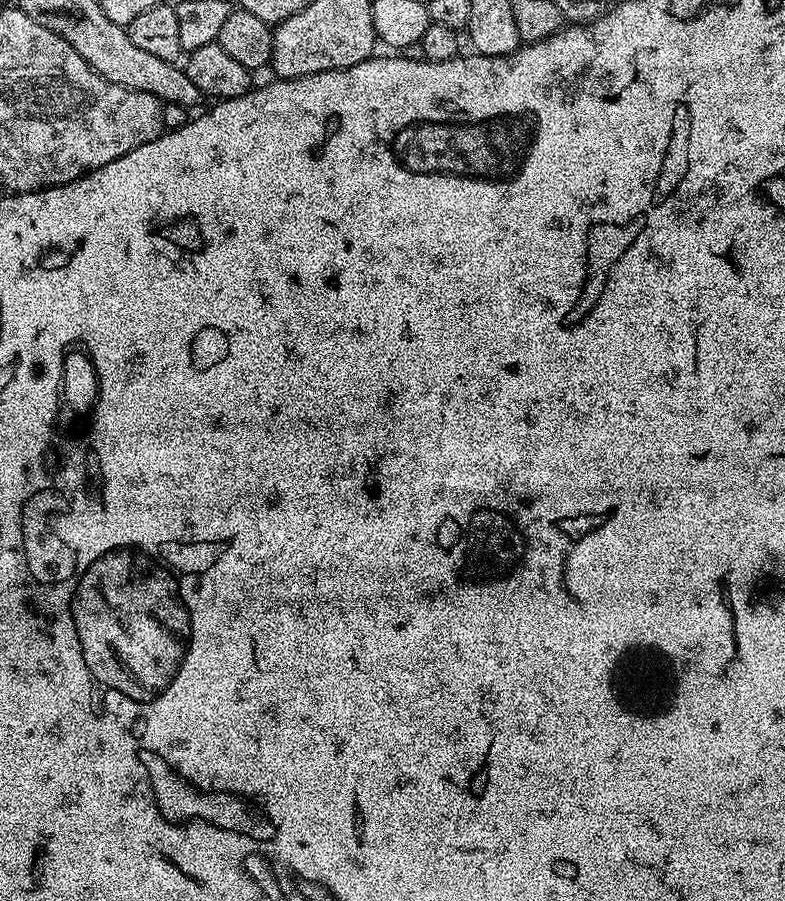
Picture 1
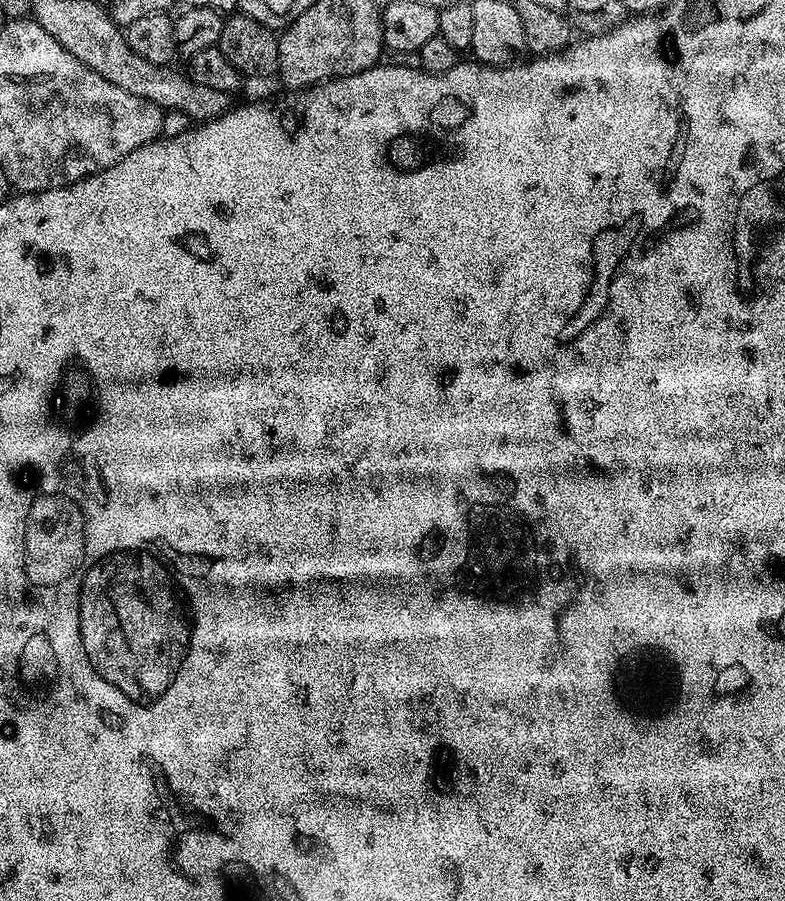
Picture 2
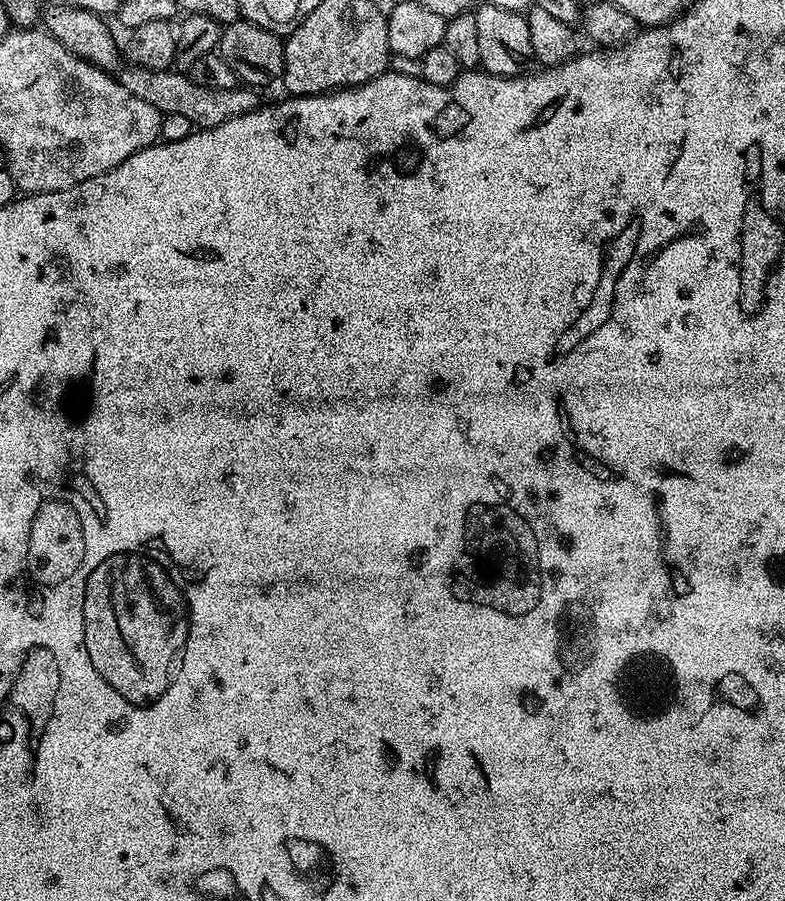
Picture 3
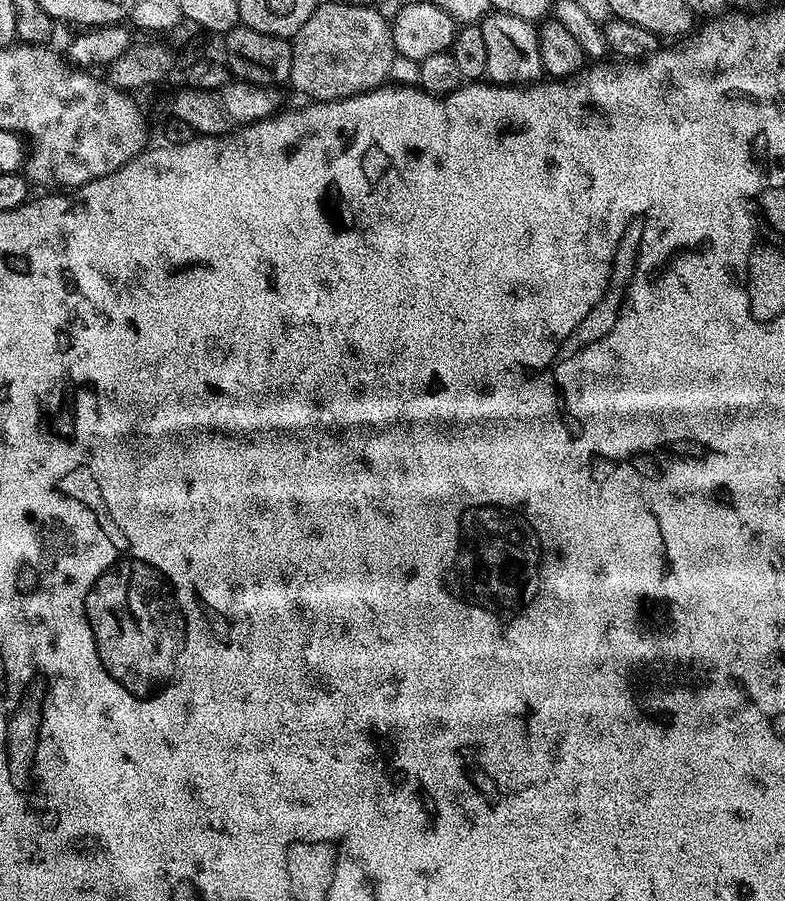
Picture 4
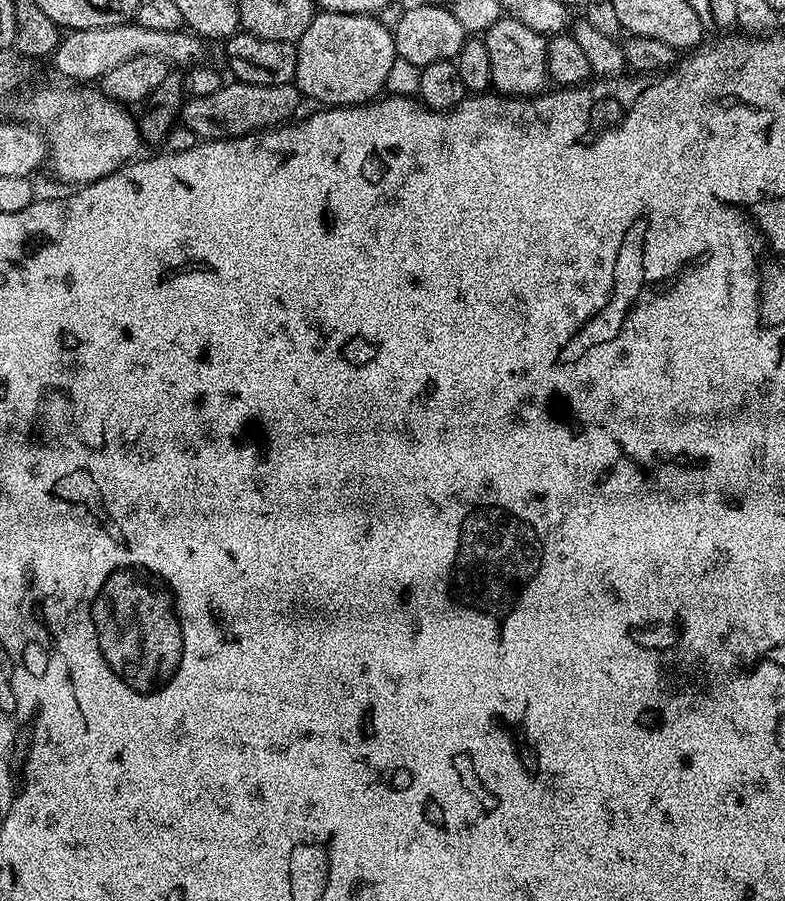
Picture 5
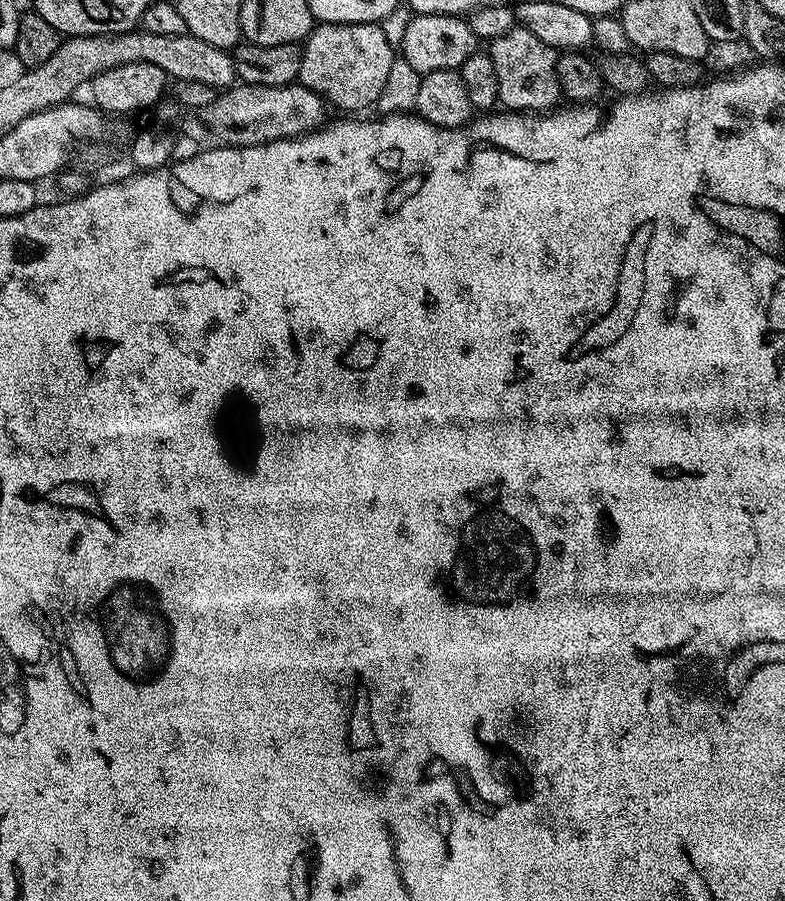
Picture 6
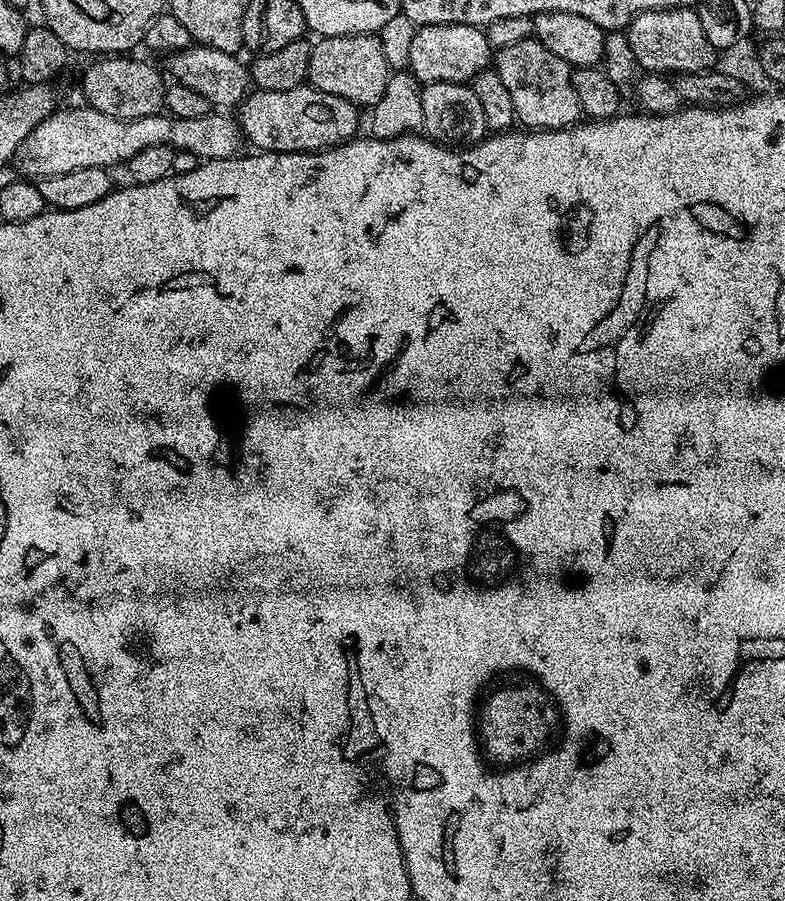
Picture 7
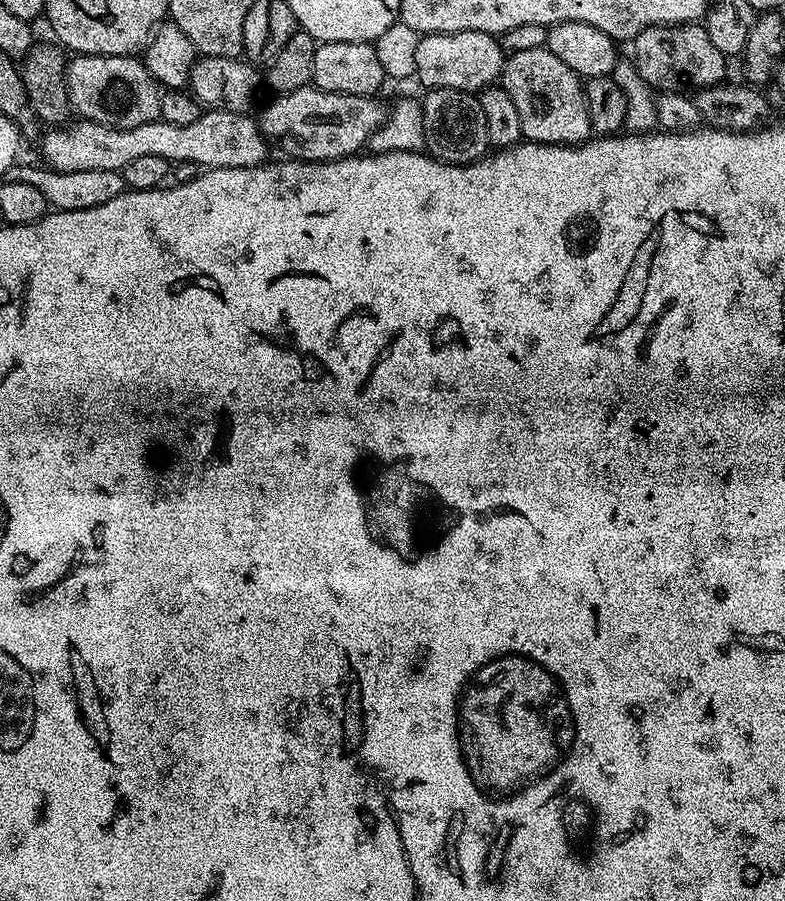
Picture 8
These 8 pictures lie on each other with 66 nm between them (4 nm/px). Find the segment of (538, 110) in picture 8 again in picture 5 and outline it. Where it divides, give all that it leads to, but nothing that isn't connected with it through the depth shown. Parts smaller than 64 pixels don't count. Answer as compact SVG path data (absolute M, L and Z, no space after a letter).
M501 18L483 33L482 39L486 42L486 50L490 50L492 88L497 93L531 98L549 87L546 64L548 40L530 30L530 26L522 26L522 22L517 20Z

